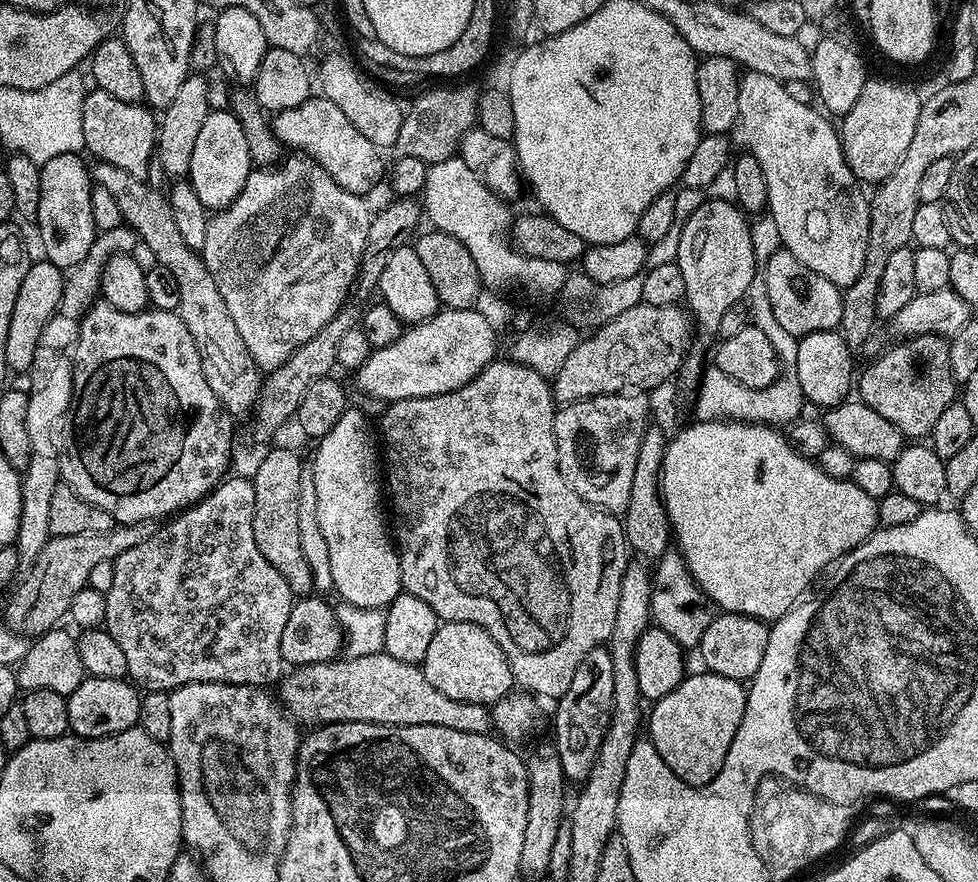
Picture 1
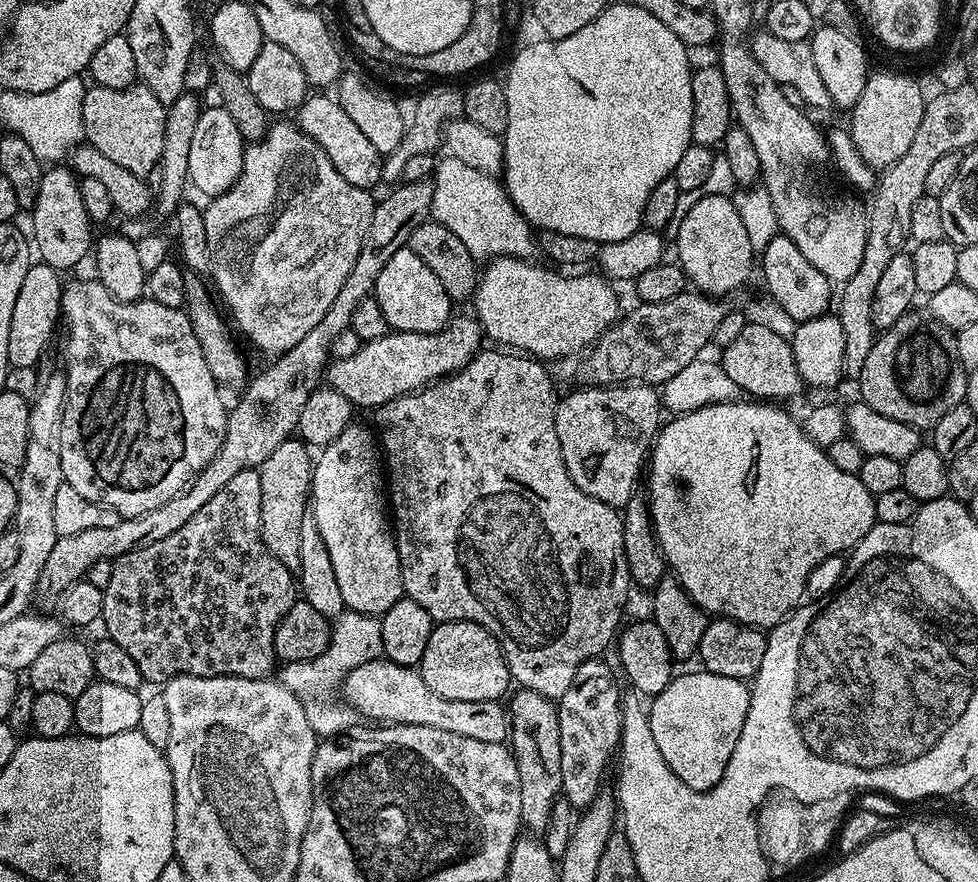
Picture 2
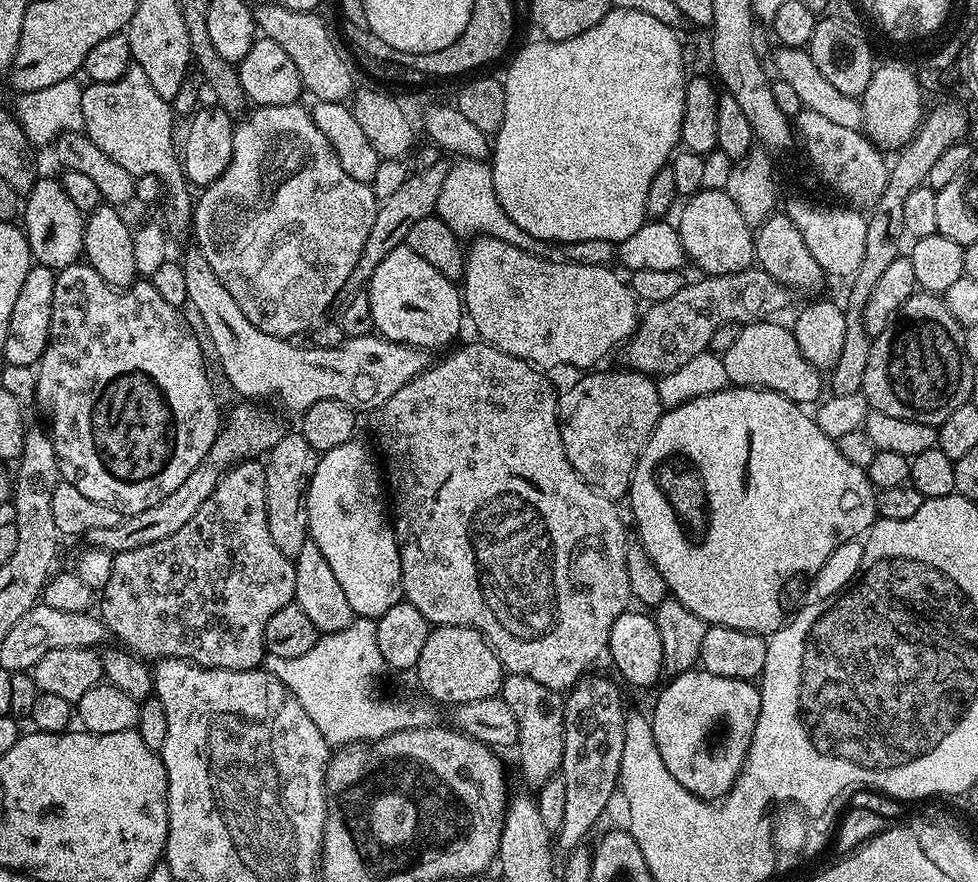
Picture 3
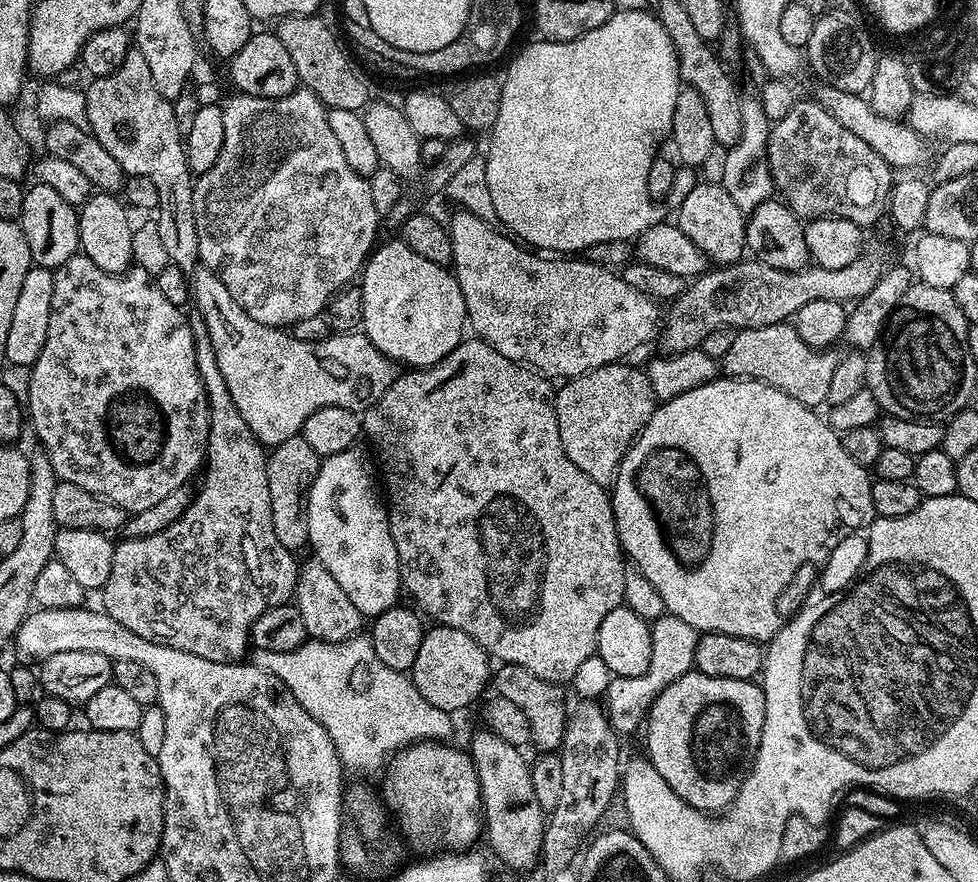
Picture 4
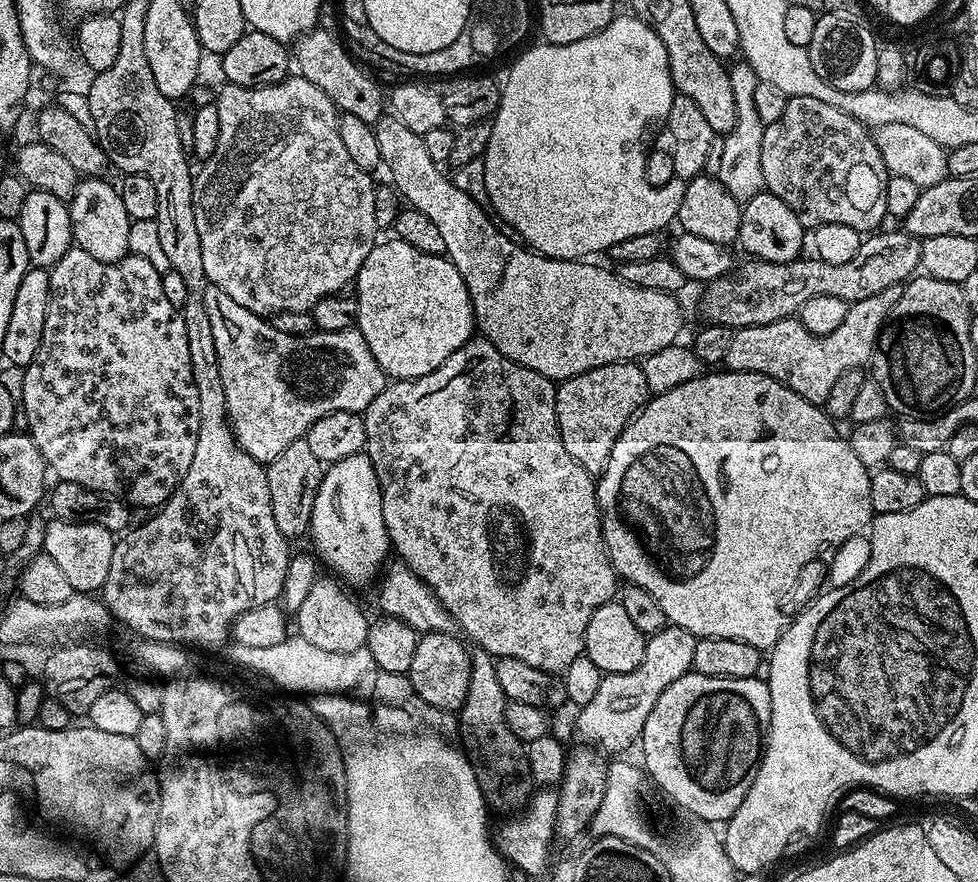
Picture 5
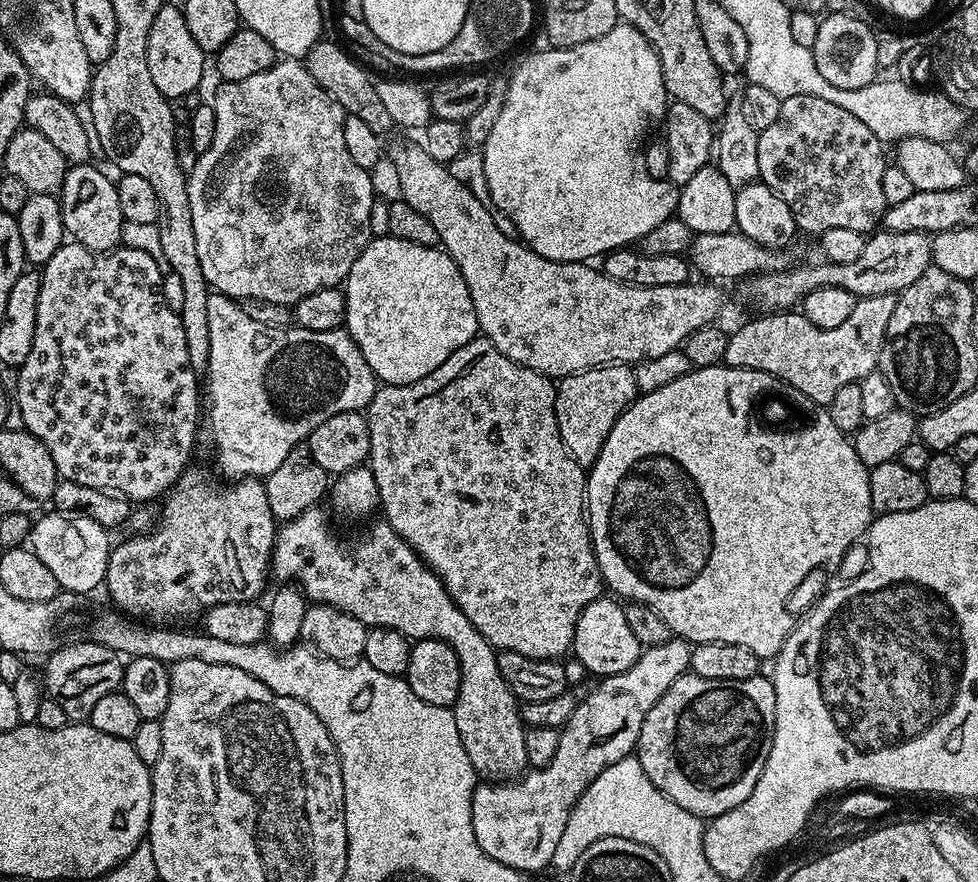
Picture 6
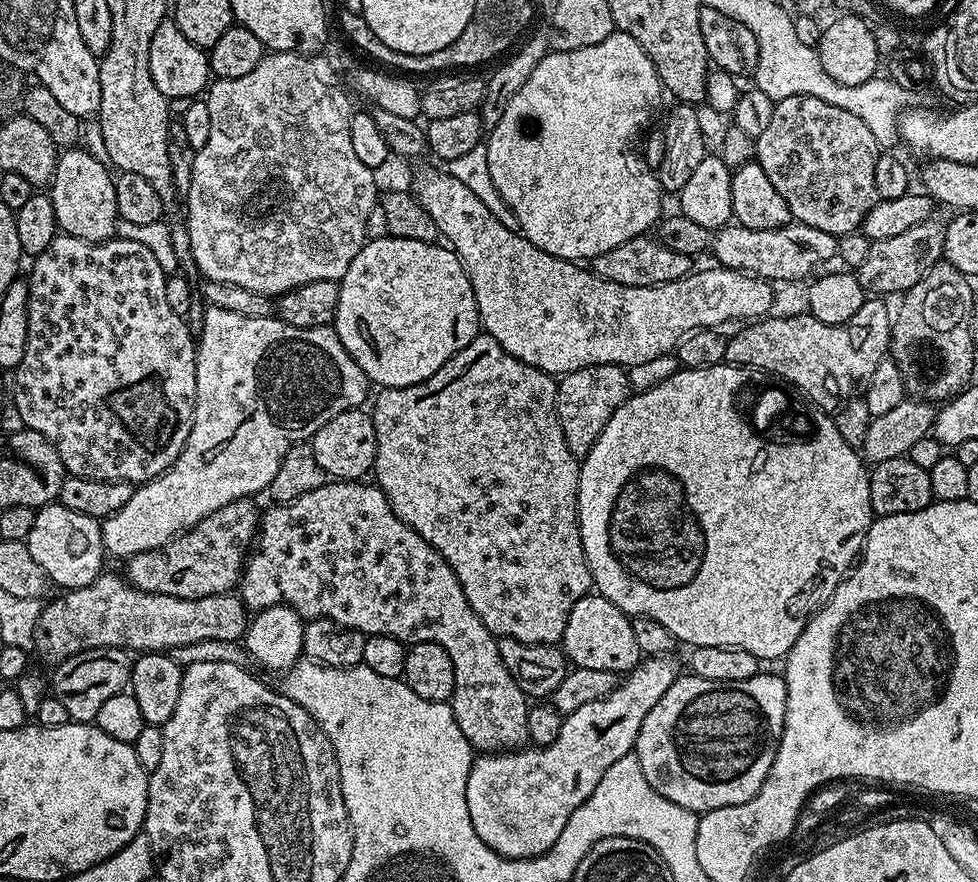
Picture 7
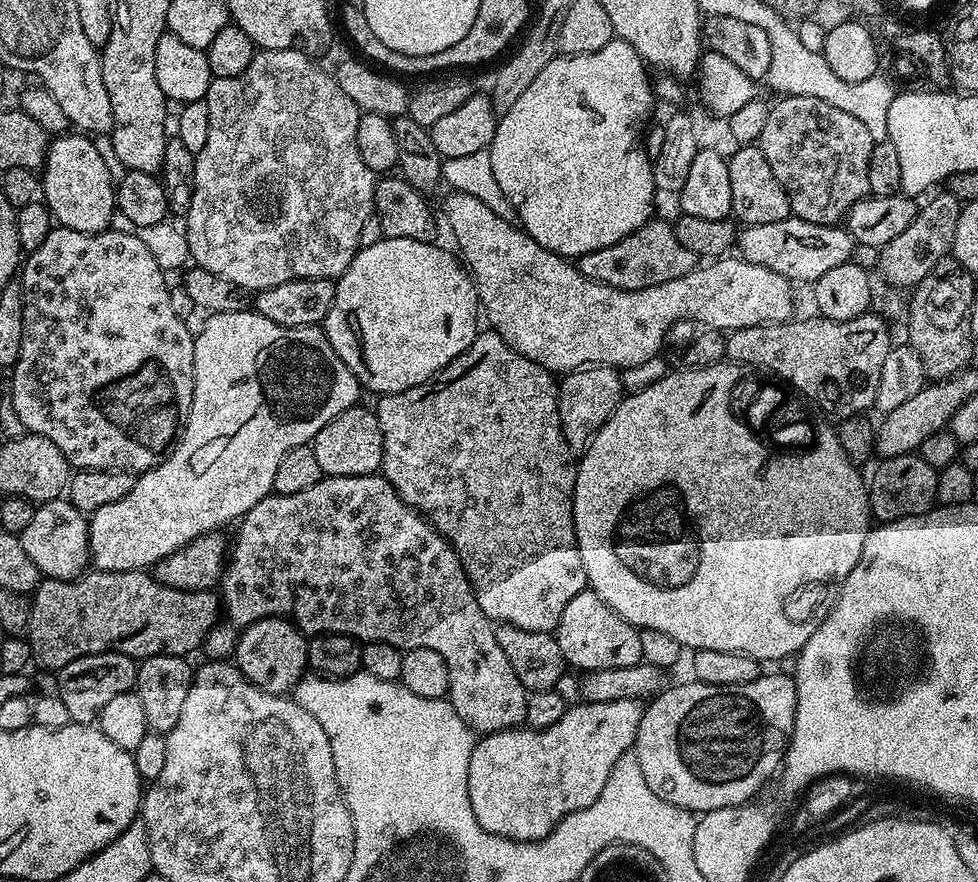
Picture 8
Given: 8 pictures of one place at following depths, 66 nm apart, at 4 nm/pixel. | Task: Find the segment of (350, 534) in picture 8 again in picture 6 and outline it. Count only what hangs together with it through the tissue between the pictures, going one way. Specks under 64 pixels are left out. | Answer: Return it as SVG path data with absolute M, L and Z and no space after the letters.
M320 506L308 508L298 514L298 518L283 521L279 525L272 551L271 575L275 579L277 576L280 582L295 582L309 601L334 606L358 618L358 622L368 628L398 630L398 634L407 636L412 642L441 640L449 644L454 654L458 654L460 667L458 698L451 710L454 726L458 726L458 738L462 738L462 746L466 746L472 769L492 782L507 782L519 777L529 767L524 737L526 725L520 717L521 705L512 693L512 687L506 678L502 678L502 670L498 670L497 649L486 642L482 634L478 634L474 622L470 622L470 618L458 610L454 598L450 598L446 586L434 569L424 563L423 558L388 525L387 520L373 519L373 524L357 540L343 540L328 529L329 513L324 513L322 509Z

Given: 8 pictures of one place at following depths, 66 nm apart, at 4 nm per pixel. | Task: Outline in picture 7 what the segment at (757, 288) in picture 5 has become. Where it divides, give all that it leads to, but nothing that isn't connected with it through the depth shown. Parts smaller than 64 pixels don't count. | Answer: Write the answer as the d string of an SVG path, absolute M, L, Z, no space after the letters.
M933 218L918 226L910 226L910 230L894 234L894 238L873 240L870 254L866 254L866 262L862 262L858 269L860 285L872 294L903 294L914 287L934 265L941 263L944 254L944 224L938 220Z

